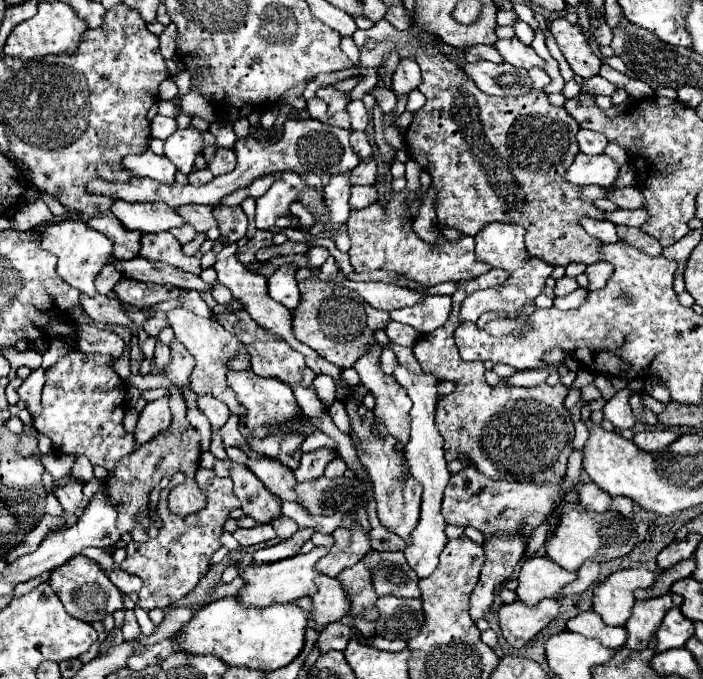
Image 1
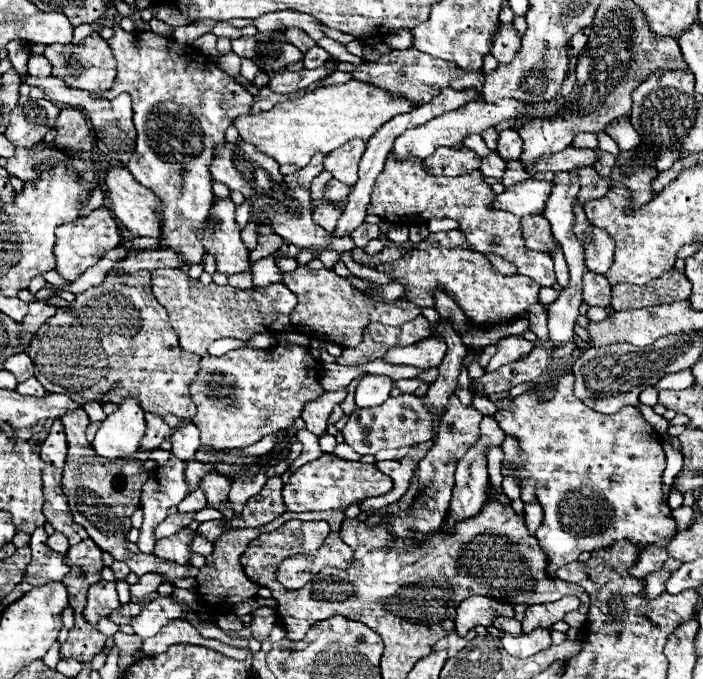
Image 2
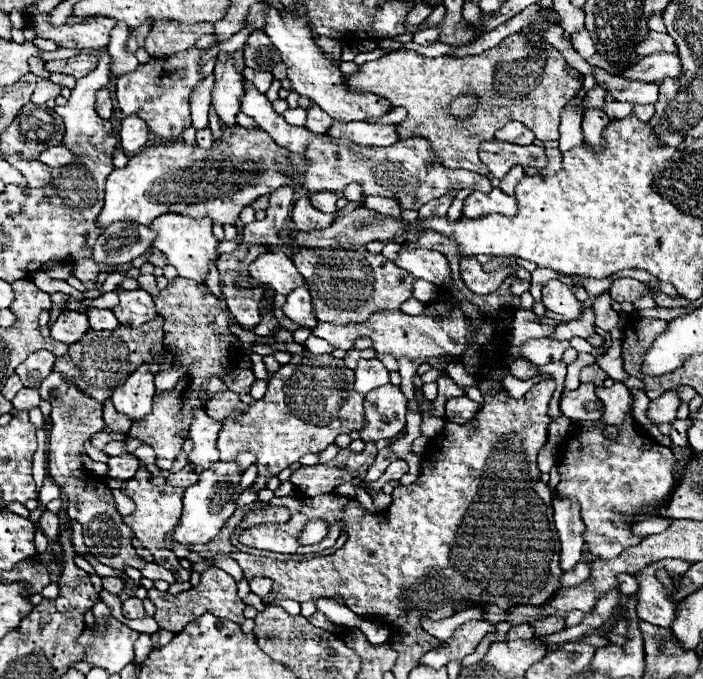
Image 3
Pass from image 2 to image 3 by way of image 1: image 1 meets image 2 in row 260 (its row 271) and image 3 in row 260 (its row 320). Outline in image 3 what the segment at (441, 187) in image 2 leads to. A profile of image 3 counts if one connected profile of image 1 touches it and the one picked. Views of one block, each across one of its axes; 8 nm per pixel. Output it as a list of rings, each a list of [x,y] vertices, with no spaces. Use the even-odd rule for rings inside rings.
[[[476,258],[472,260],[460,260],[460,272],[462,272],[462,280],[464,284],[474,292],[474,294],[480,294],[480,296],[486,296],[486,294],[492,294],[500,288],[500,284],[506,280],[506,276],[510,272],[514,272],[514,268],[500,268],[496,272],[484,272],[482,270],[482,264],[476,262]]]

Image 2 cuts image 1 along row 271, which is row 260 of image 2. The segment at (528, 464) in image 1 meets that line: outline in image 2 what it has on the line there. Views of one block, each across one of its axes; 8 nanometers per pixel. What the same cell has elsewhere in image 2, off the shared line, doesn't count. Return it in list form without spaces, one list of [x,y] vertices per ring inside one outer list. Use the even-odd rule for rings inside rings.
[[[486,256],[486,258],[492,262],[492,266],[494,266],[500,274],[508,274],[508,276],[514,276],[514,274],[516,274],[516,268],[514,268],[512,264],[504,262],[502,258],[496,258],[496,256]]]

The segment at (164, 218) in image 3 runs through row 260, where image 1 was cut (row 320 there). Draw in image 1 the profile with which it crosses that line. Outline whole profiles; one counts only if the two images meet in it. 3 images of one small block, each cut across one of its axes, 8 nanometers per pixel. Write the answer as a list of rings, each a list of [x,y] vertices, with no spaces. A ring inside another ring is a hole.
[[[182,306],[168,312],[168,322],[174,328],[176,340],[180,340],[188,348],[188,352],[196,358],[196,366],[194,366],[194,372],[192,372],[192,390],[198,396],[210,394],[210,396],[222,400],[228,406],[230,414],[244,416],[244,406],[240,406],[240,402],[236,400],[236,394],[232,392],[232,388],[228,388],[226,372],[228,372],[228,362],[234,356],[248,354],[246,346],[236,336],[226,332],[214,318],[200,318],[194,312],[190,312],[188,308],[182,308]]]

